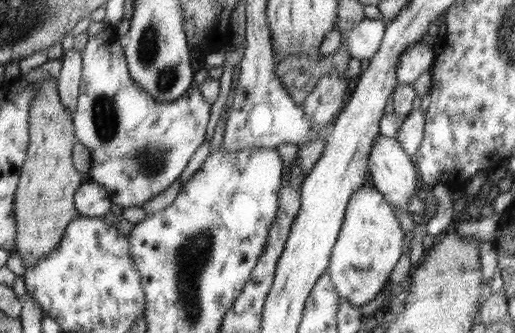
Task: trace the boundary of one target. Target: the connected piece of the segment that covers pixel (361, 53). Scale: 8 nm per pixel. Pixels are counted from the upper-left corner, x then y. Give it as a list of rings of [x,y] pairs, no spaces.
[[[366,18],[341,34],[341,41],[350,49],[354,59],[372,59],[380,49],[384,33],[382,20]]]

